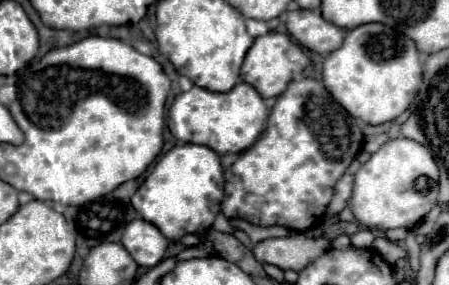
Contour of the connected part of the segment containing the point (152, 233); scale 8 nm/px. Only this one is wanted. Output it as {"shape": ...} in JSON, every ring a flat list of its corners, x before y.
{"shape":[[135,219,125,227,121,243,141,267,155,267,169,245,157,227,143,219]]}

